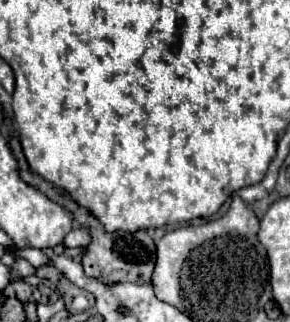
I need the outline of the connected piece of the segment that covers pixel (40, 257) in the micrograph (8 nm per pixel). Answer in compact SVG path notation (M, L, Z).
M25 248L25 250L19 250L19 252L17 252L17 256L21 256L21 258L29 260L29 262L31 262L35 268L49 264L47 254L45 254L43 250L37 250L37 248Z

